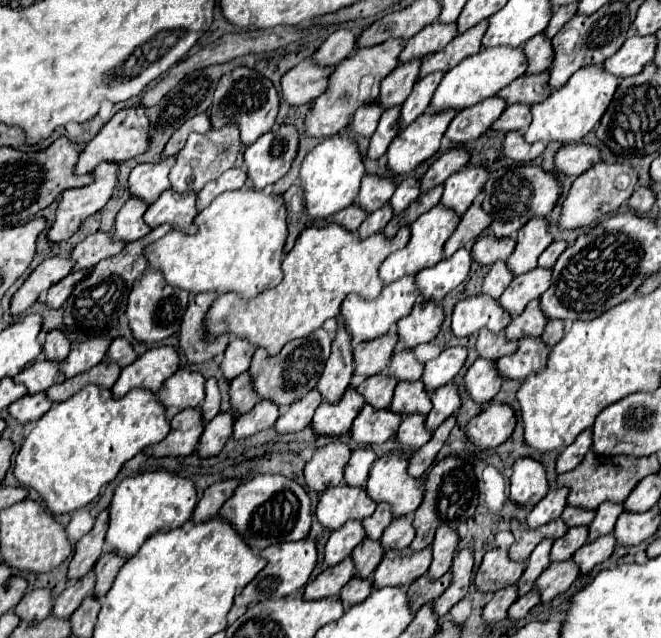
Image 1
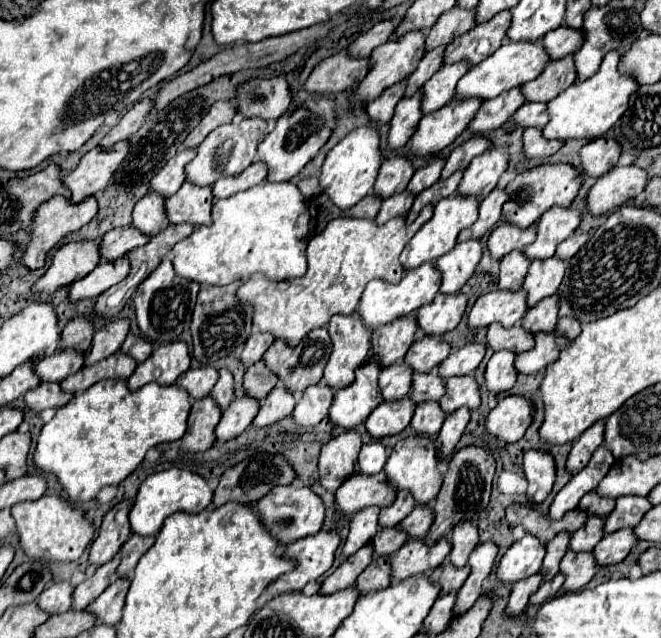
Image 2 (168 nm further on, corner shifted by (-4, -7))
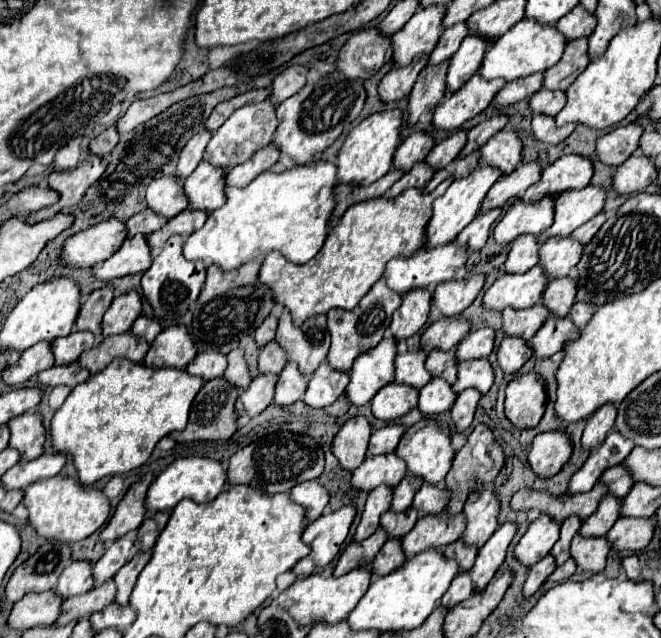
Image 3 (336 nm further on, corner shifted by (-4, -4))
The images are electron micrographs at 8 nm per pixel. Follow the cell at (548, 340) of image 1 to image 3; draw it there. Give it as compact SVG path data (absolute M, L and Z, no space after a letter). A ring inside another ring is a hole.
M576 302L572 306L572 310L570 310L568 316L582 330L582 326L586 326L586 322L592 318L592 314L594 314L594 306L592 304L588 304L588 302Z

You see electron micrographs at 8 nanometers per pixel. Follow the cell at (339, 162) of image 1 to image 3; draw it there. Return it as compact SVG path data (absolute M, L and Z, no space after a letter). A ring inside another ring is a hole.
M388 110L372 114L352 128L336 158L336 180L352 186L370 186L382 178L392 168L392 156L400 144L400 124L402 114L398 110Z

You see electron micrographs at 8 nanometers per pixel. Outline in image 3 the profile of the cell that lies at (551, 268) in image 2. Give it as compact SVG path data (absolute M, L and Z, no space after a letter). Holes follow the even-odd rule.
M550 238L540 246L540 266L546 274L546 280L568 276L568 272L578 264L582 256L582 246L568 238Z

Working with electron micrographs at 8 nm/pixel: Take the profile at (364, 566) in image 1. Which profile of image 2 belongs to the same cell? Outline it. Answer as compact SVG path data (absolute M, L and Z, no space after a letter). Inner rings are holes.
M386 527L386 529L378 529L376 537L372 539L372 545L374 545L374 555L380 557L380 555L392 555L396 553L404 543L406 543L406 533L398 527Z

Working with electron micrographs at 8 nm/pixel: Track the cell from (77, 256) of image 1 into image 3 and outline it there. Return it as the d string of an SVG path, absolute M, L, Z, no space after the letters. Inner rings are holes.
M144 210L144 212L138 212L136 216L132 216L128 222L126 222L126 238L132 238L134 234L152 234L156 230L160 230L168 220L166 218L160 218L158 214L154 214L152 210Z

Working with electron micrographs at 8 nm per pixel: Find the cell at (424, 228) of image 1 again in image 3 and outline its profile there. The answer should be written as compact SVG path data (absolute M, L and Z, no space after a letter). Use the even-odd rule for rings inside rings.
M480 166L470 176L460 178L460 180L454 180L448 186L448 190L444 192L444 196L440 196L440 198L434 200L434 214L432 214L432 218L430 218L428 226L426 226L426 232L424 232L424 248L436 248L436 246L442 246L442 244L452 242L460 234L460 230L470 220L474 220L474 216L480 210L480 204L482 204L484 196L488 194L488 190L492 188L492 184L500 176L502 176L502 172L498 168Z

